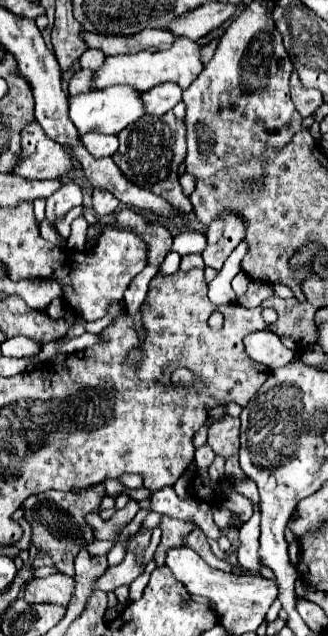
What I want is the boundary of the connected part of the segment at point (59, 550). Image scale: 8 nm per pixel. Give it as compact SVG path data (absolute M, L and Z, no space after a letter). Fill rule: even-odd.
M99 483L95 487L83 489L81 493L63 493L63 491L45 491L45 493L37 493L27 497L27 501L21 505L21 509L25 511L25 519L31 523L33 527L33 535L31 535L31 543L45 555L51 555L55 567L65 573L65 575L73 575L73 559L79 553L79 549L83 547L83 541L91 541L93 531L91 527L85 523L85 513L91 513L99 507L101 499L105 495L105 487Z

